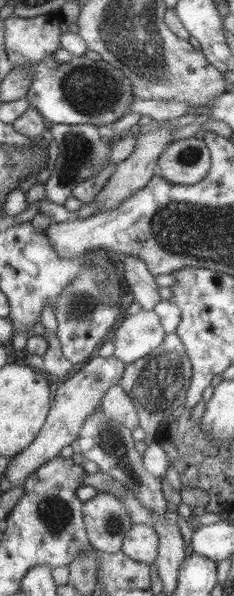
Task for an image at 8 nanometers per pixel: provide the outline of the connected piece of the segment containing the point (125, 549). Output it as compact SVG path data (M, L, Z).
M133 524L121 540L121 551L127 557L151 566L157 557L157 533L151 526Z

